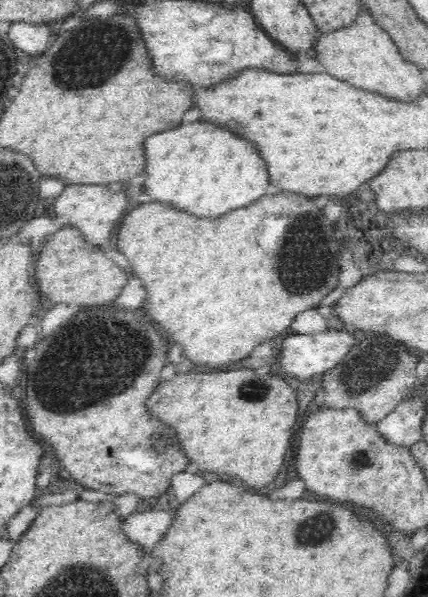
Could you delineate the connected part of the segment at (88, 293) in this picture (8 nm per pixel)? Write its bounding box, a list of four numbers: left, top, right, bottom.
[35,226,128,307]

